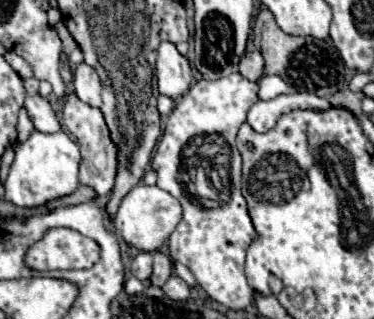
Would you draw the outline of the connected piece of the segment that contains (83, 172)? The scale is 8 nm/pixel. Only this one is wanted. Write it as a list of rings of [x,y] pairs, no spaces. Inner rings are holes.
[[[69,92],[63,104],[63,128],[77,140],[81,150],[79,182],[91,186],[99,196],[109,196],[115,182],[115,174],[117,174],[117,148],[109,138],[109,130],[101,110],[81,102],[73,92]]]

